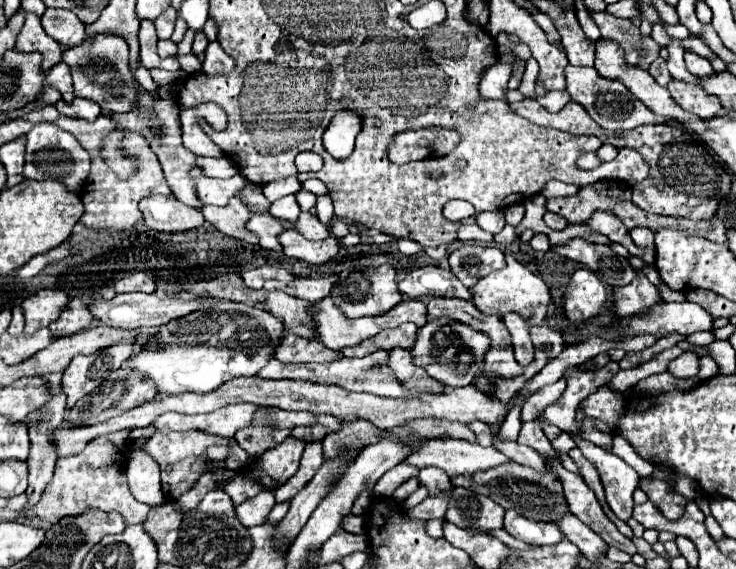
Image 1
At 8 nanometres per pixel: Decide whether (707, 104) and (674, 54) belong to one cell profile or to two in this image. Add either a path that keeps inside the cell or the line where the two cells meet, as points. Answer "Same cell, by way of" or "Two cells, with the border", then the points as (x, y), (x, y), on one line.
Two cells, with the border (673, 79), (681, 80), (682, 82), (693, 84), (694, 86), (702, 87)

